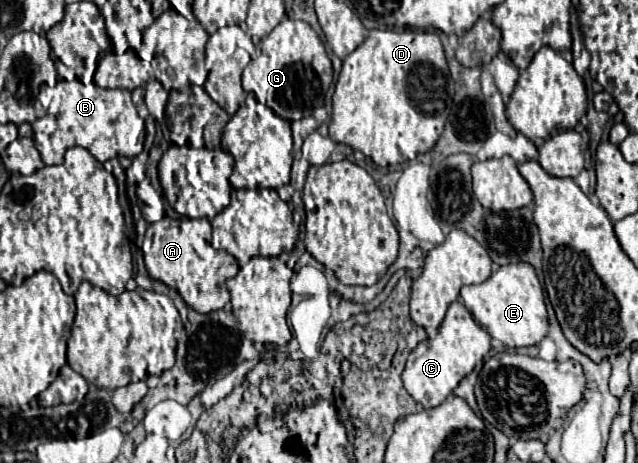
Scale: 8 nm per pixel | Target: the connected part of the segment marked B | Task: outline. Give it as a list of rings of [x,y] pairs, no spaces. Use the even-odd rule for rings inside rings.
[[[95,72],[83,80],[73,80],[73,82],[67,82],[65,78],[57,76],[58,81],[54,88],[45,84],[41,86],[35,100],[35,108],[45,110],[45,116],[33,122],[33,140],[35,140],[35,148],[41,154],[41,160],[47,166],[61,164],[65,150],[71,146],[87,148],[99,162],[107,162],[117,156],[135,158],[143,150],[145,124],[137,116],[137,108],[132,102],[131,92],[99,88],[94,82],[94,74]]]

